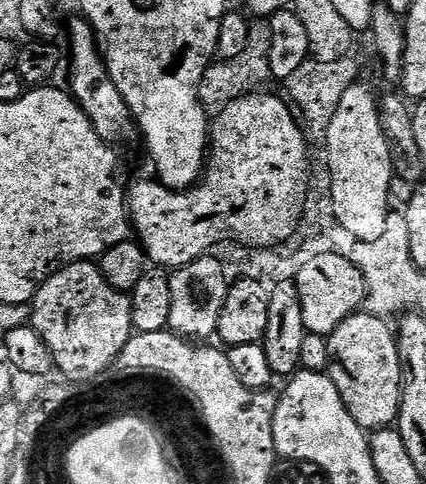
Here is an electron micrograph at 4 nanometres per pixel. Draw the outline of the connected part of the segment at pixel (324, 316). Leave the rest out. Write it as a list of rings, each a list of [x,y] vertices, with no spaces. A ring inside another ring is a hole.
[[[335,253],[320,254],[317,258],[298,265],[299,273],[293,276],[299,297],[301,315],[305,318],[308,332],[328,337],[345,318],[360,311],[366,300],[366,284],[360,270],[349,257],[339,257]]]

